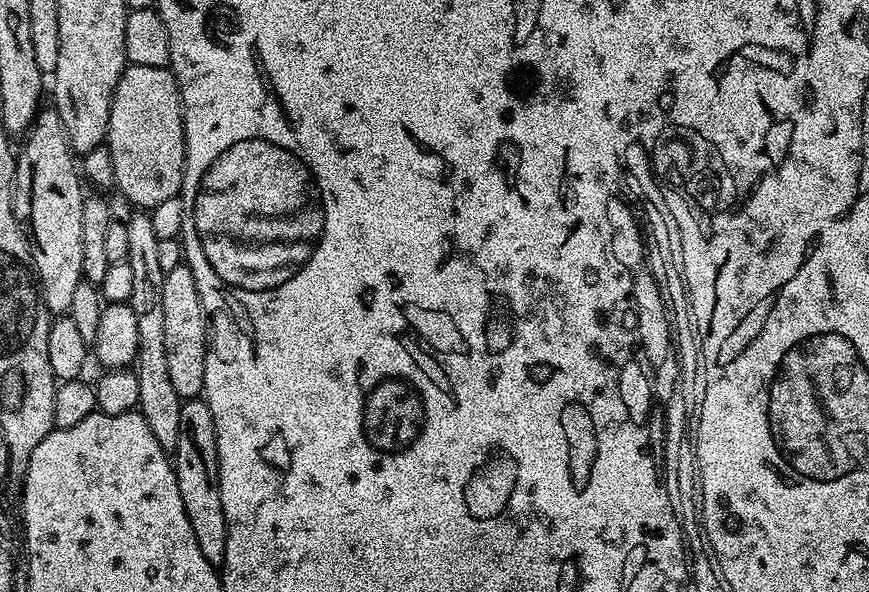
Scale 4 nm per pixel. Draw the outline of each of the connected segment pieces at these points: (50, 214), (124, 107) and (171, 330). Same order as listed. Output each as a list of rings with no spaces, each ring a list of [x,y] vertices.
[[[45,107],[37,115],[18,154],[26,154],[26,151],[34,162],[34,178],[30,178],[30,190],[26,190],[28,213],[25,216],[23,213],[22,227],[32,250],[32,267],[40,282],[44,305],[53,317],[59,318],[70,310],[74,290],[78,290],[84,280],[82,206],[86,192],[80,189],[82,176],[78,171],[78,160],[68,145],[68,135],[55,107]]]
[[[128,64],[118,78],[110,106],[106,147],[114,162],[115,191],[120,191],[137,209],[150,210],[180,195],[184,181],[184,110],[180,107],[180,87],[171,67]]]
[[[180,263],[164,274],[162,286],[163,329],[166,330],[166,363],[174,390],[182,398],[196,398],[204,391],[204,367],[208,353],[209,325],[198,298],[198,286],[187,264]]]

